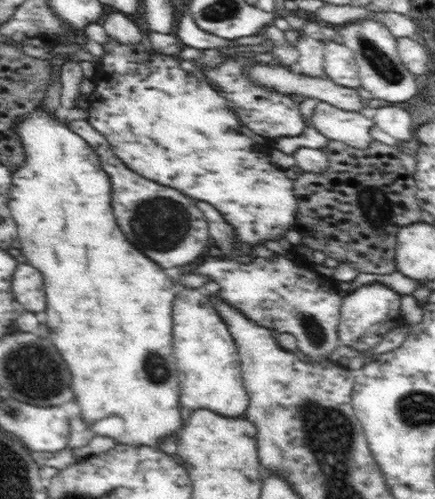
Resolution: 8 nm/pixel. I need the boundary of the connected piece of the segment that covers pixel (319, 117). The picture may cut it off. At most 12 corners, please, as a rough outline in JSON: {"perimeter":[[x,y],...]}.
{"perimeter":[[316,104],[310,124],[352,148],[374,141],[358,111]]}

